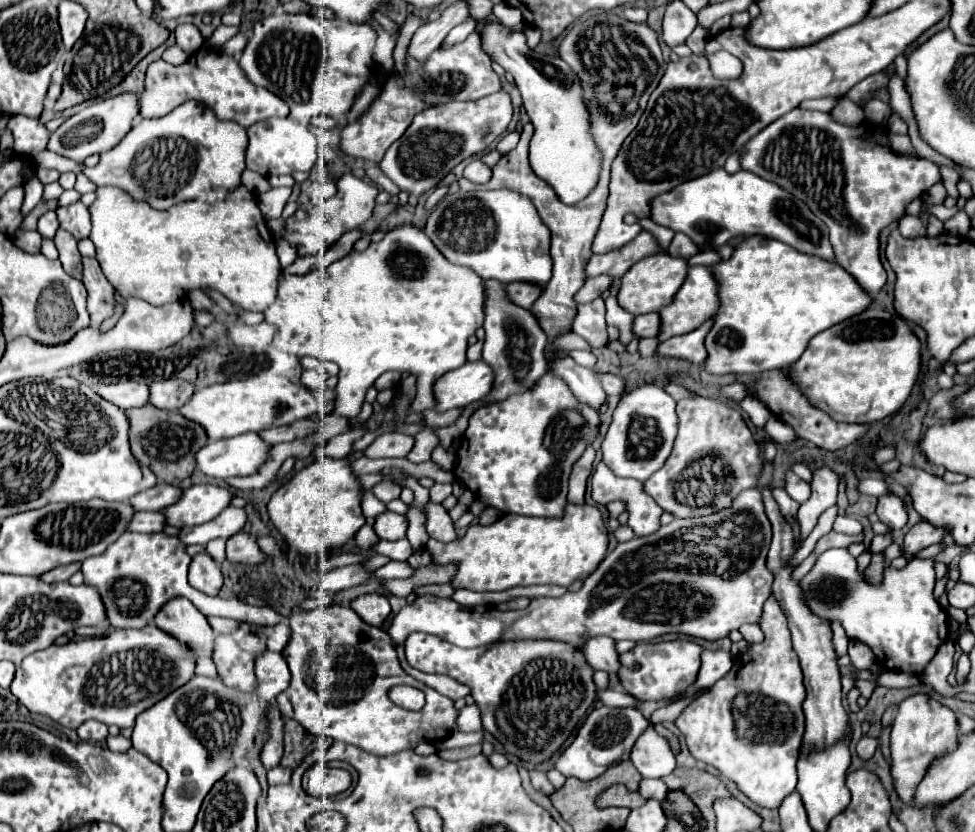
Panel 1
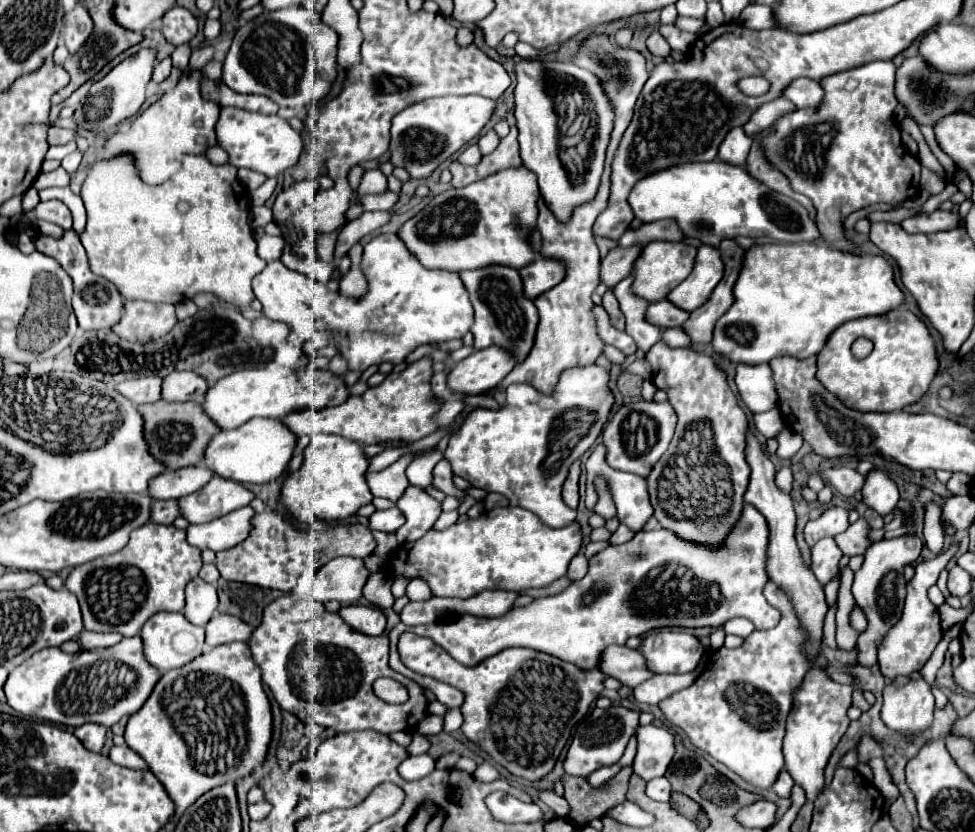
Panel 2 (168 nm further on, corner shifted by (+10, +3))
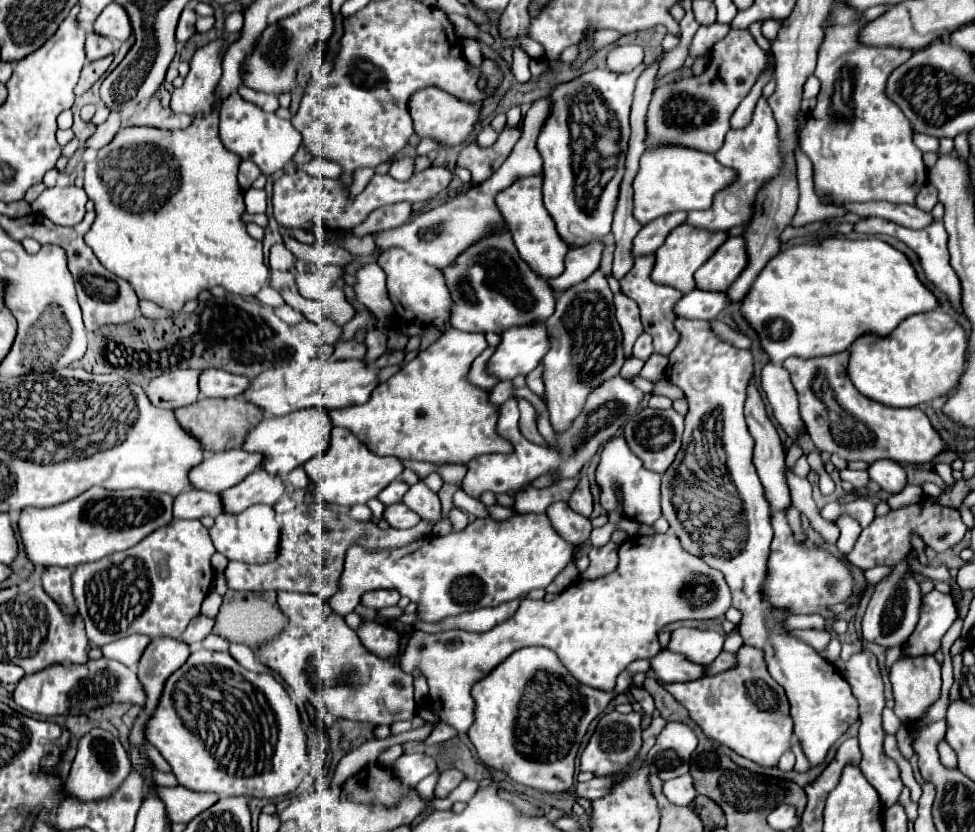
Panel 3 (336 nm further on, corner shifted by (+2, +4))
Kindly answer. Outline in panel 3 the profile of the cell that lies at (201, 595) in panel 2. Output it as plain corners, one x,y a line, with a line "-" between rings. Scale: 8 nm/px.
197,616
193,618
193,622
187,626
187,630
183,632
181,640
187,644
187,646
193,646
197,642
201,642
213,628
213,618
207,618
207,616

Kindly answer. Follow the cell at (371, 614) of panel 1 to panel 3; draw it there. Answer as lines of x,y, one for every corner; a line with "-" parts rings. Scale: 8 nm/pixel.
363,620
357,636
371,654
383,660
393,660
399,654
399,634
375,620

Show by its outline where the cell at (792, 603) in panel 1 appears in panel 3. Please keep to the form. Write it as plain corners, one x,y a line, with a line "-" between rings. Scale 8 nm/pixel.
753,378
749,380
747,386
747,402
745,402
745,420
749,426
749,432
755,440
755,450
753,450
753,462
757,468
757,474
765,486
765,494
769,498
769,504
775,510
785,510
787,506
791,506
791,496
789,496
789,488
785,484
785,452
783,452
783,444
779,440
777,428
773,426
773,422
769,420
767,412
765,412
765,404
761,400
761,394
757,390
757,384
753,382

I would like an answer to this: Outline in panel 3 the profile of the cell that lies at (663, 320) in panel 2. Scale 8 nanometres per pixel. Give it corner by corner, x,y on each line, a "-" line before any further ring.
699,290
685,294
681,302
675,306
677,316
691,318
691,320
715,320
721,310
729,306
727,292
711,292
711,290

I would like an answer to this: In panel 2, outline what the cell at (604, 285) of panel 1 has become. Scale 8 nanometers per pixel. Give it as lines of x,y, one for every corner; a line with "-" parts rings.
615,247
607,253
607,257
601,261
601,271
599,271
599,283
607,287
615,287
621,279
625,279
631,273
633,261
639,257
641,247

